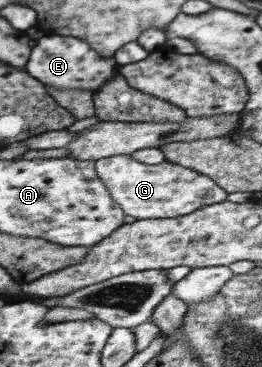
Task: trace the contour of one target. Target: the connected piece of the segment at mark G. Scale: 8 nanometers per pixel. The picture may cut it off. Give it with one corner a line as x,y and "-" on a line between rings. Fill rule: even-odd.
113,155
94,160
94,169
99,180
102,180
106,186
111,198
115,200
123,212
127,213
127,216
133,216
137,220
183,216
198,208
225,201
225,196
227,196
220,186
213,184
211,178
166,160
161,164
147,165
136,161
131,155

